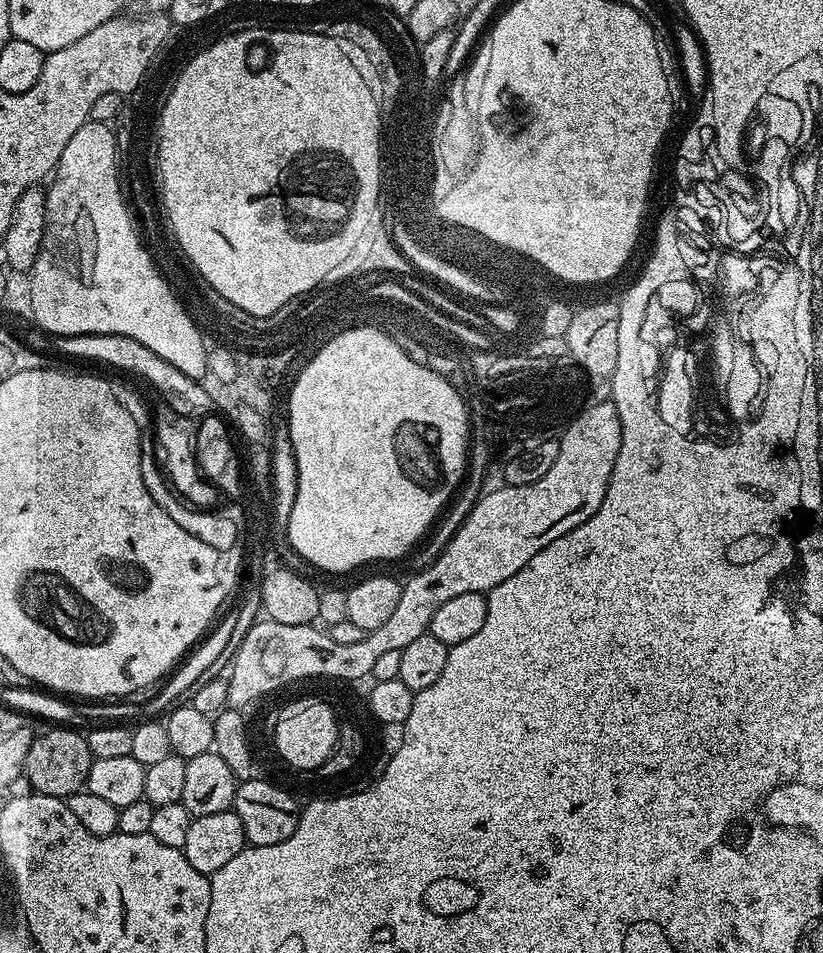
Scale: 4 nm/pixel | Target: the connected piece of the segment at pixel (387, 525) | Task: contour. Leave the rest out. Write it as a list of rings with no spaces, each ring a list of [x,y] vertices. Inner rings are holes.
[[[356,331],[341,336],[336,343],[324,349],[316,363],[305,372],[303,379],[295,380],[291,387],[286,423],[292,432],[290,438],[296,455],[296,497],[290,510],[290,518],[286,522],[286,537],[292,543],[293,550],[324,572],[348,572],[359,564],[370,563],[371,560],[396,560],[404,555],[407,557],[437,523],[438,517],[445,511],[446,505],[453,499],[464,479],[470,443],[470,412],[466,404],[464,408],[464,400],[460,397],[463,395],[449,380],[442,378],[434,370],[424,371],[424,368],[416,367],[384,336],[374,331]]]

